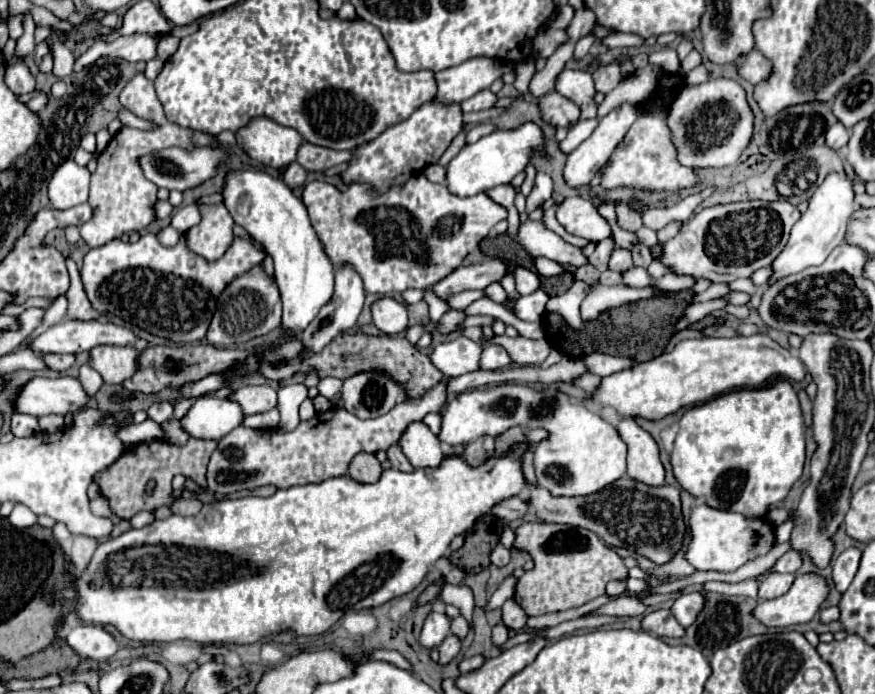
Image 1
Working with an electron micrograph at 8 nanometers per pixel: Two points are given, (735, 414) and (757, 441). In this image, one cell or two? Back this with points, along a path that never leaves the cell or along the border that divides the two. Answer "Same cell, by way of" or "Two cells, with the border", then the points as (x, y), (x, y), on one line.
Same cell, by way of (745, 429)

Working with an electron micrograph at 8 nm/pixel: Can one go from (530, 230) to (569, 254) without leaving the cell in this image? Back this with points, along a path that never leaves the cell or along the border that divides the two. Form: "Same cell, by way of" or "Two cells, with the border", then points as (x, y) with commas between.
Same cell, by way of (550, 246)

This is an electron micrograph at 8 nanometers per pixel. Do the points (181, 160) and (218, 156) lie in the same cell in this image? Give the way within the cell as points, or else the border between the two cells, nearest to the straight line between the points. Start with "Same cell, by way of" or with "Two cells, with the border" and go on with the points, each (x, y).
Same cell, by way of (200, 163)

